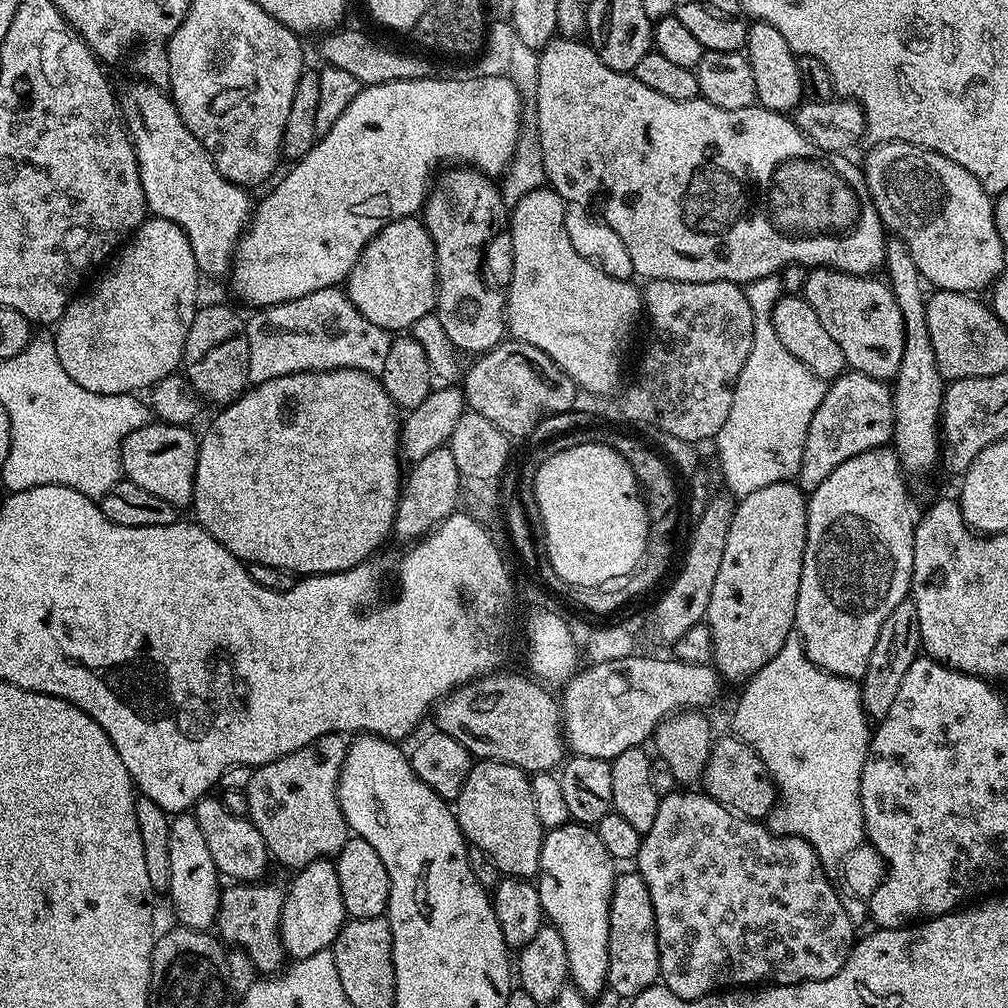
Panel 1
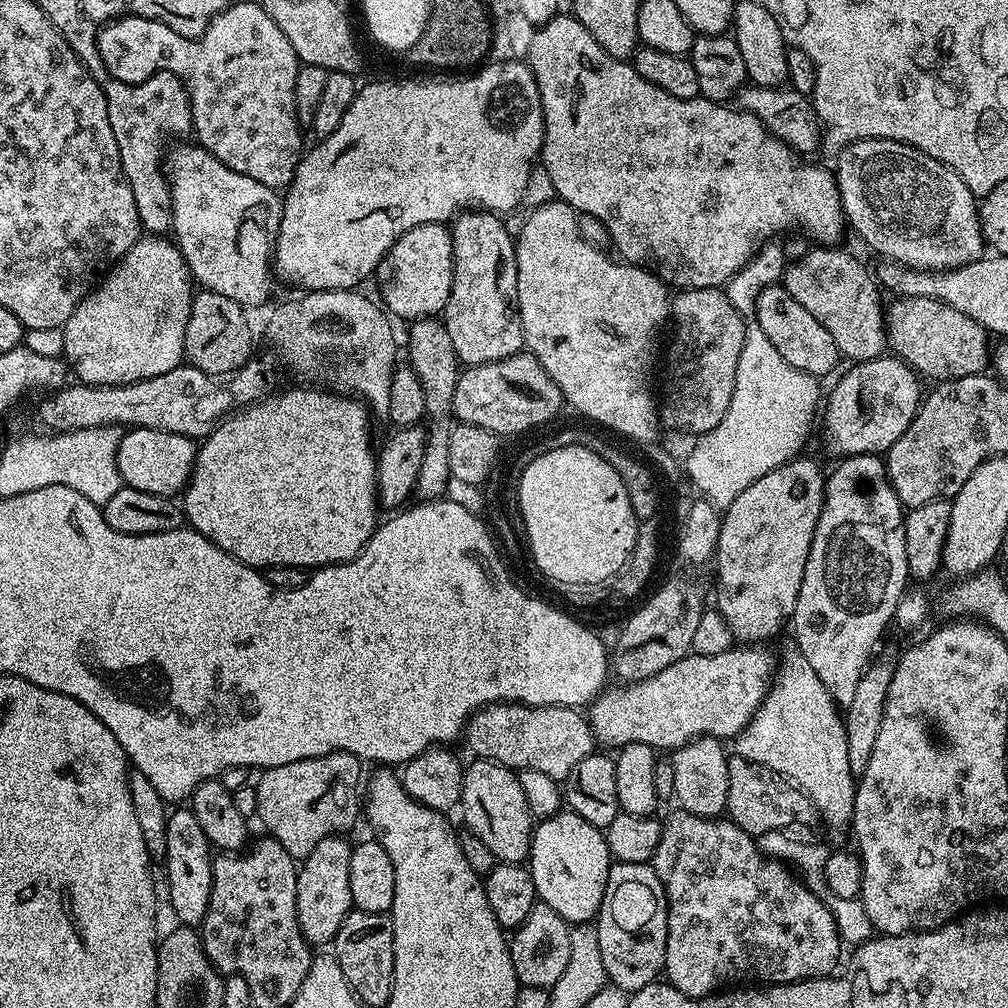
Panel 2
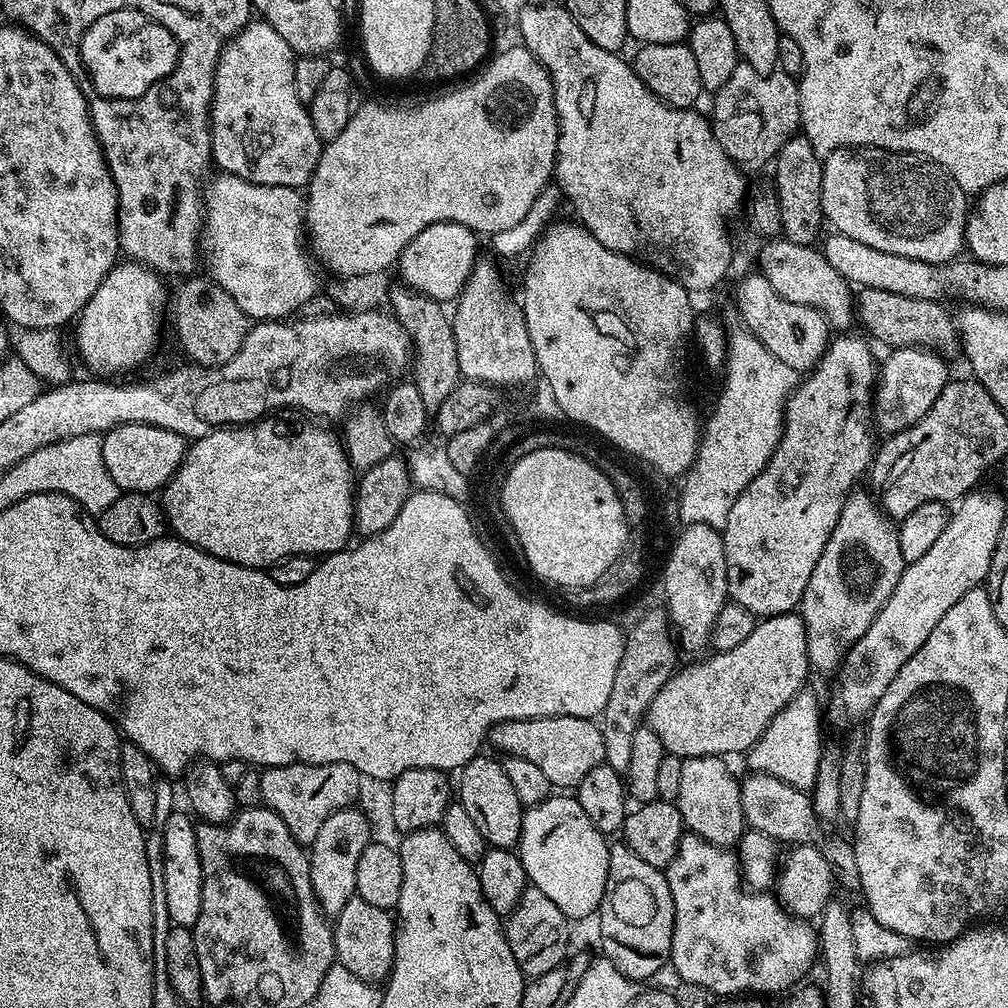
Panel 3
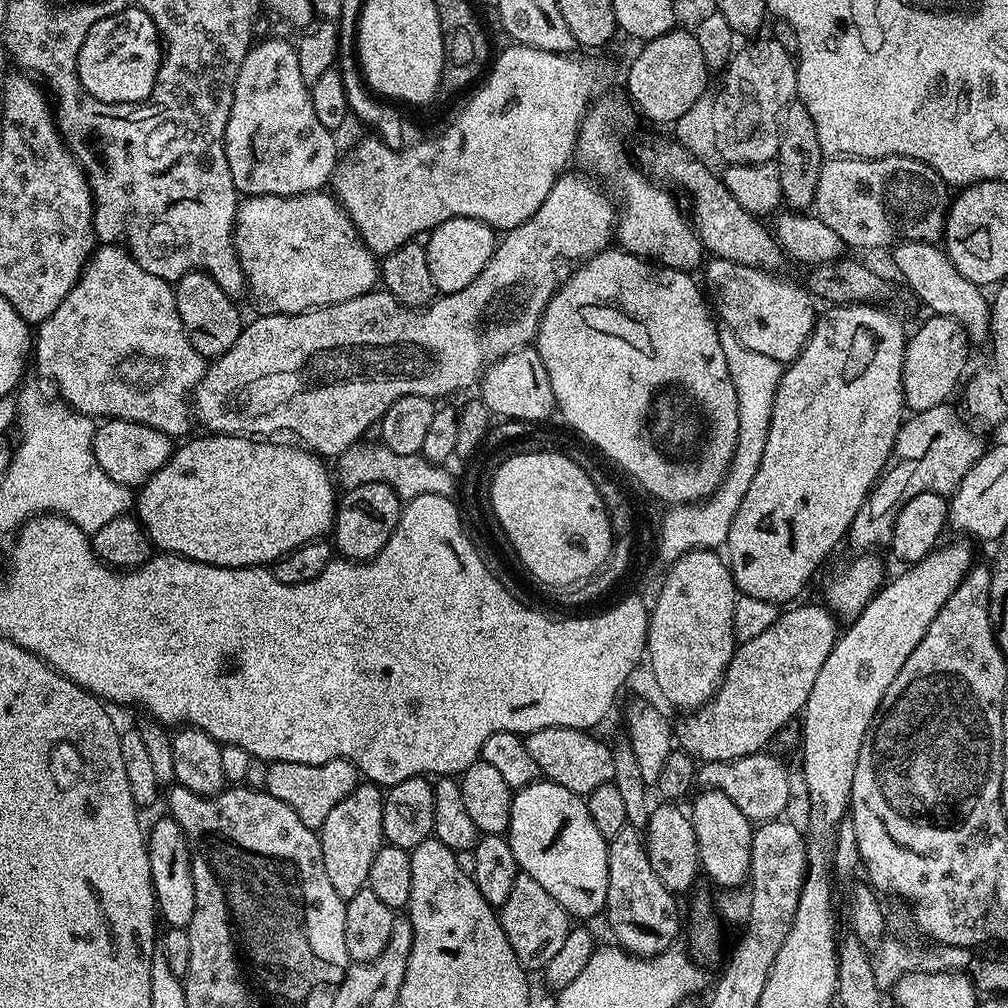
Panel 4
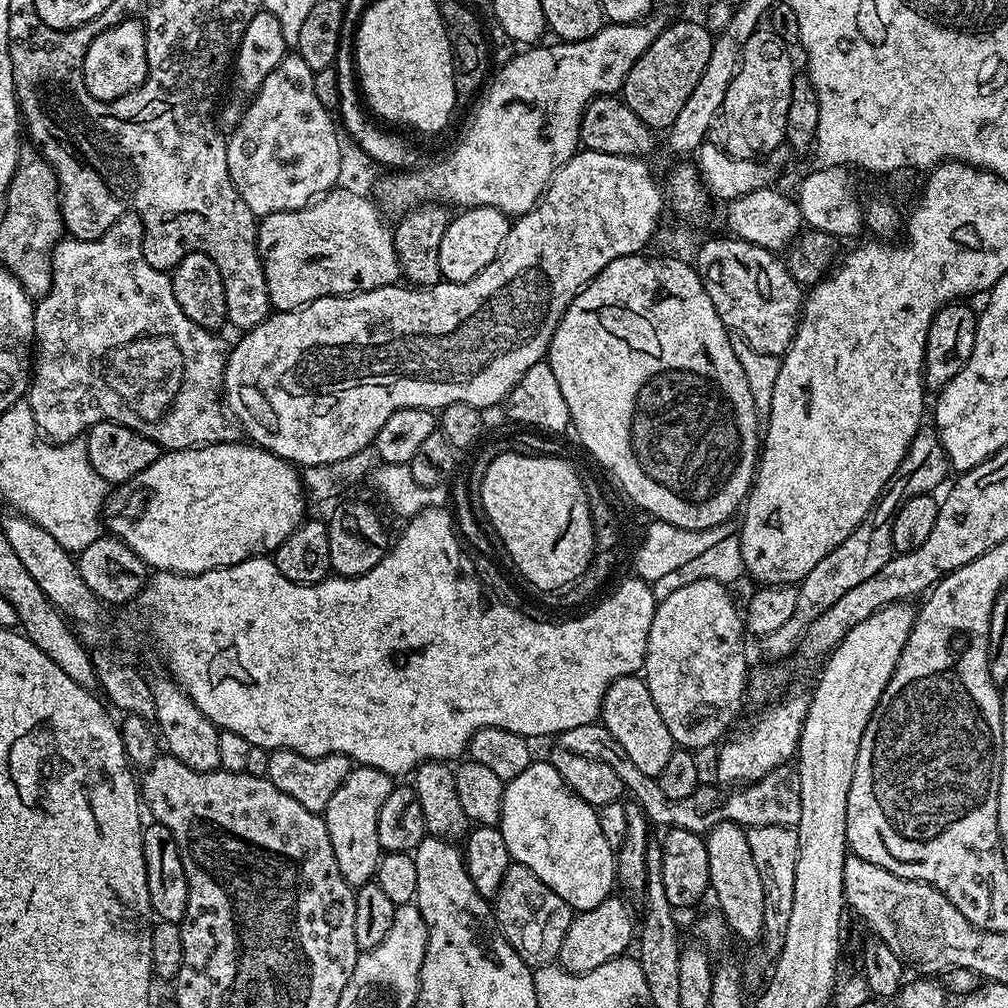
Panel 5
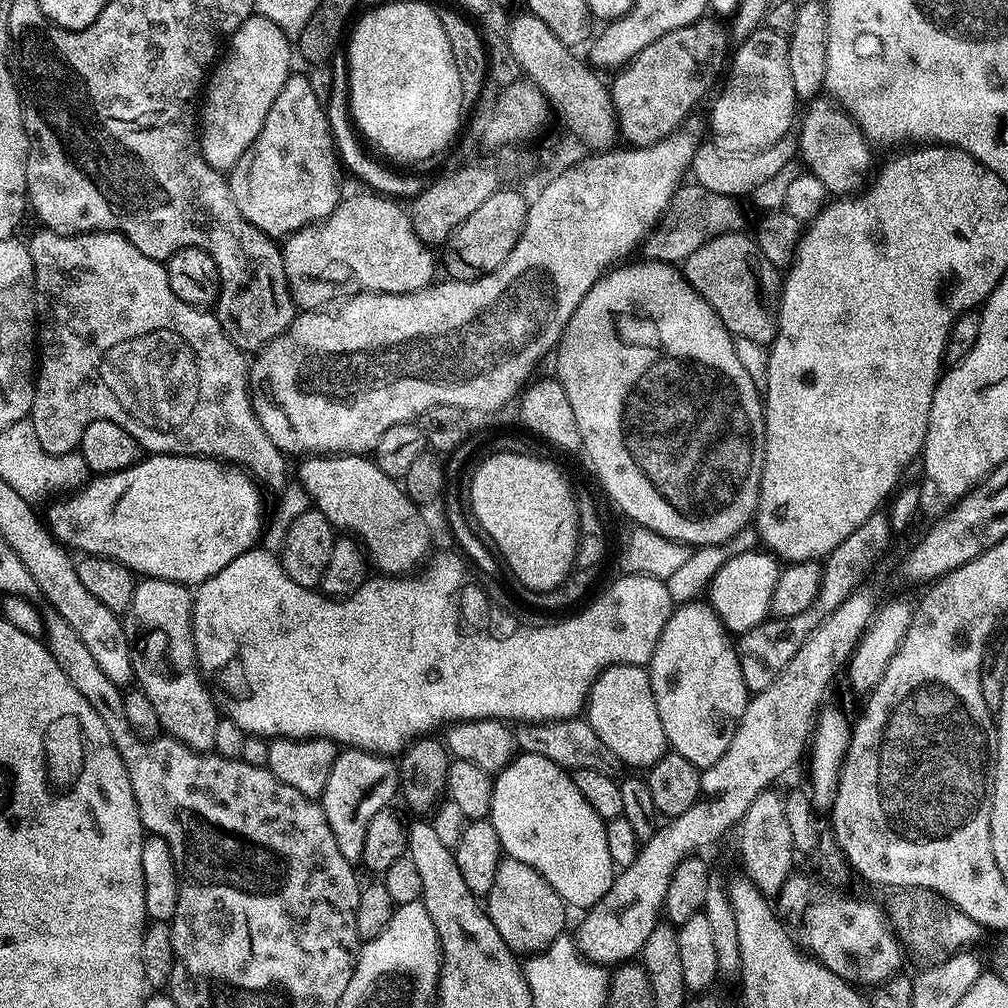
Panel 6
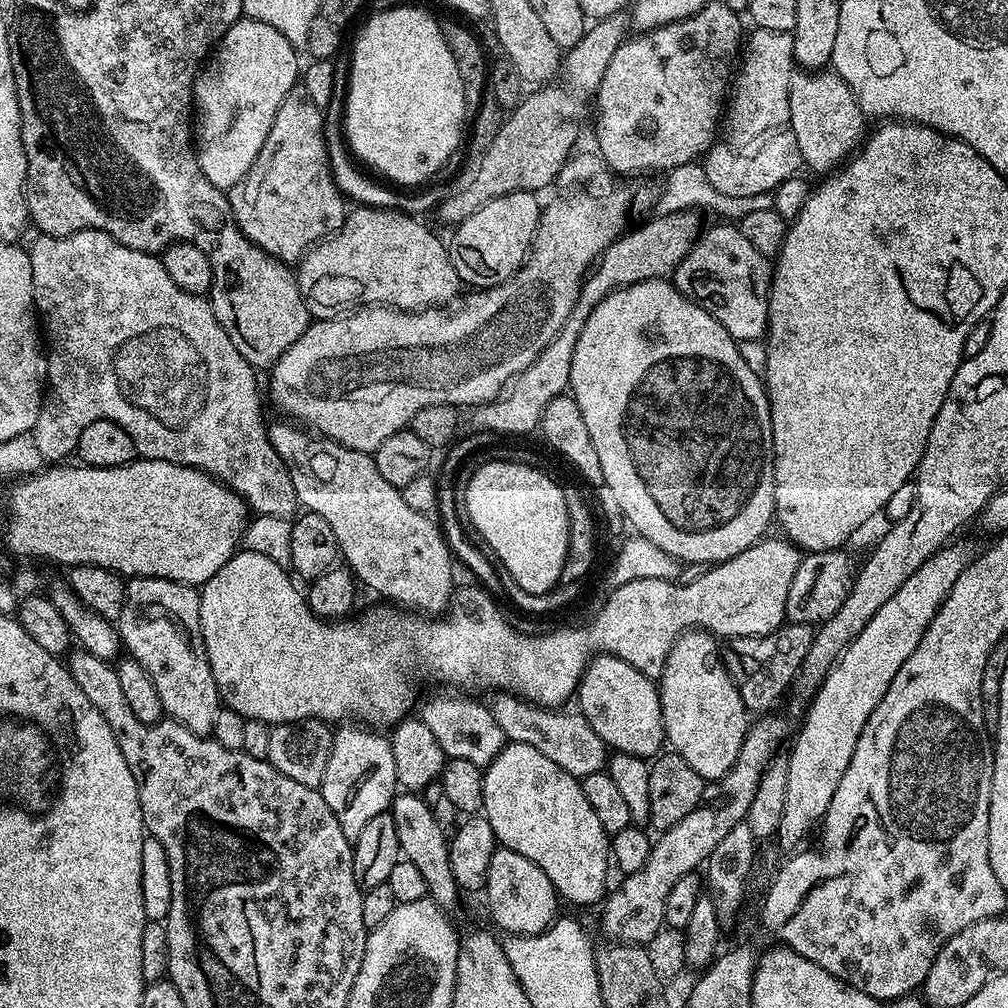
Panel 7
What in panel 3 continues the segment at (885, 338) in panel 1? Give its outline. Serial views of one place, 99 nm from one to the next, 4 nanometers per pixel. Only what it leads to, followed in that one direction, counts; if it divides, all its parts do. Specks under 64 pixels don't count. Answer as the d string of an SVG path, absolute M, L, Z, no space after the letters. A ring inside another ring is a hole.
M768 238L763 241L764 244L760 248L760 268L759 275L766 278L766 282L770 282L770 286L774 286L774 290L778 290L778 294L782 294L782 298L787 298L790 302L798 302L798 306L810 306L814 310L818 310L828 319L829 325L836 330L848 330L854 324L854 288L848 281L842 278L842 274L838 274L838 270L834 270L834 266L830 266L830 262L826 262L823 251L819 247L808 245L799 245L783 238Z

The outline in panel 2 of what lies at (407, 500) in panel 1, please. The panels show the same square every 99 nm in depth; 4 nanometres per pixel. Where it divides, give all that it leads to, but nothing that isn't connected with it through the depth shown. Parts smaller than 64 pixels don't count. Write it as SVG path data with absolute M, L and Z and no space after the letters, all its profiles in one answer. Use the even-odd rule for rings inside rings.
M425 318L411 321L408 332L407 363L418 374L418 382L422 382L422 394L426 397L426 435L424 437L424 453L422 467L418 469L415 491L421 492L424 498L440 498L447 493L450 474L450 434L454 427L452 403L454 402L454 386L458 382L462 365L456 359L454 342L450 342L450 334L446 330L443 319Z

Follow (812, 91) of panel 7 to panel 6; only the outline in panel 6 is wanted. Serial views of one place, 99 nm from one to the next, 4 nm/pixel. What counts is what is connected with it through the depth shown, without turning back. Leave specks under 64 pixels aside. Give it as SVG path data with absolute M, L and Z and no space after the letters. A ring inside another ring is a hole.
M817 98L805 108L808 109L805 112L803 109L802 119L798 124L799 159L804 159L804 164L808 167L805 169L816 176L818 182L822 182L825 193L836 198L855 197L869 183L874 172L871 152L873 149L869 140L864 137L864 131L831 99Z

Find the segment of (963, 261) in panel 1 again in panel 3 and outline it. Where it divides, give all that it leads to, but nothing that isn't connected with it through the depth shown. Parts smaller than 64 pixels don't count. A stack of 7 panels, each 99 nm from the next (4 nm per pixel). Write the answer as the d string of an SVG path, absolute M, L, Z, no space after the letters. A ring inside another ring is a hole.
M839 148L823 157L824 169L822 170L822 210L824 220L837 232L846 234L846 238L854 238L857 242L863 242L866 246L874 246L874 250L886 250L886 254L902 254L902 258L914 258L931 264L946 264L949 260L955 260L965 251L964 235L968 225L968 213L970 211L969 197L960 189L958 182L949 176L935 160L929 160L927 156L920 156L916 152L891 152L889 148Z

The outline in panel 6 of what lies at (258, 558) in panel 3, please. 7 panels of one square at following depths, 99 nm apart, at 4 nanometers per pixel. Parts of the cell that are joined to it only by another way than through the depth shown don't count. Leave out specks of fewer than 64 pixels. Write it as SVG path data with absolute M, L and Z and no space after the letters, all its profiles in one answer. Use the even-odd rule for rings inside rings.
M152 454L121 472L100 474L89 479L88 483L79 489L75 495L63 499L66 501L56 505L49 512L48 518L46 514L46 524L60 544L64 546L73 544L74 547L81 548L79 550L81 553L90 556L105 556L111 560L122 562L137 577L149 580L169 580L185 586L198 586L204 580L209 580L214 574L218 574L218 570L230 566L230 562L234 562L234 558L238 558L250 549L257 547L266 527L266 512L264 516L264 508L260 505L260 492L256 486L258 486L257 481L243 467L231 462L214 460L210 456L161 456Z

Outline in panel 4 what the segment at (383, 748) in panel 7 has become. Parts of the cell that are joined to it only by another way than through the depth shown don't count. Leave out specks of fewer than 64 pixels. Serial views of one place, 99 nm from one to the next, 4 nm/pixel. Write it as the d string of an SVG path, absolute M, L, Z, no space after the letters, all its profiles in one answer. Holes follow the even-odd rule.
M360 782L330 814L326 814L326 822L318 829L322 846L322 866L326 868L326 878L341 898L348 901L358 894L368 883L370 862L374 862L374 854L385 843L382 830L382 806L384 792L371 782Z

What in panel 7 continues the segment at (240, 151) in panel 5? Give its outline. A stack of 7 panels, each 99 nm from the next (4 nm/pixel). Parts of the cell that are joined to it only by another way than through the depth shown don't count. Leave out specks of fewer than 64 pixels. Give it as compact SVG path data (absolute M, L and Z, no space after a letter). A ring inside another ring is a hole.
M303 90L292 91L282 102L282 106L278 106L278 114L274 114L274 126L270 126L270 134L266 134L266 142L262 142L258 158L250 166L248 173L228 192L228 201L232 204L232 213L242 234L246 234L250 242L266 250L266 254L285 262L299 261L313 244L319 244L343 226L346 200L336 188L328 165L324 112L314 106L314 102L310 102Z

